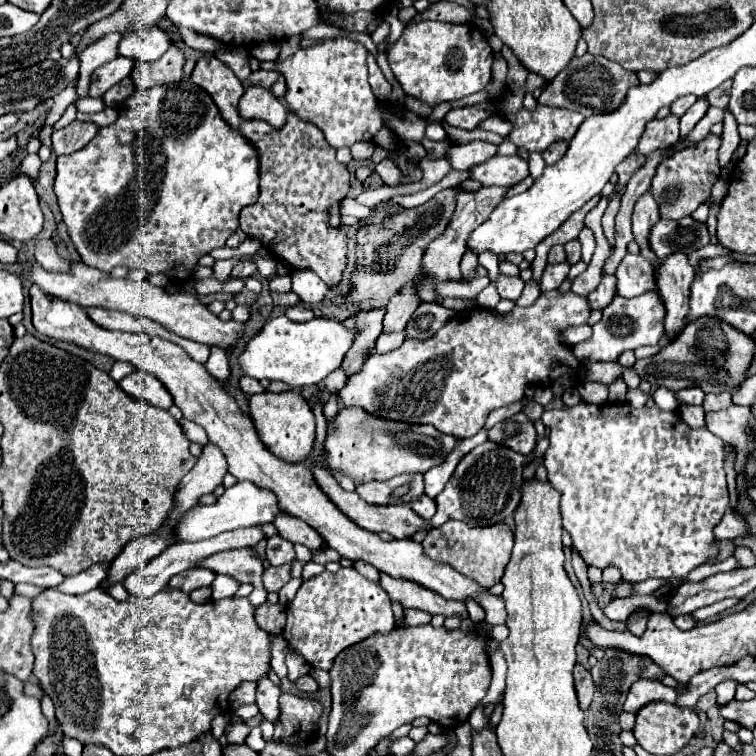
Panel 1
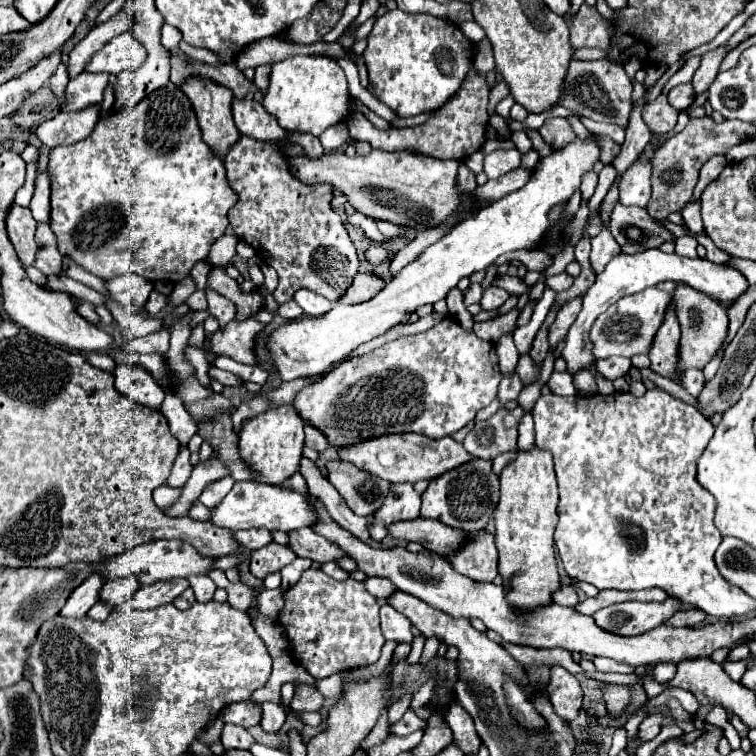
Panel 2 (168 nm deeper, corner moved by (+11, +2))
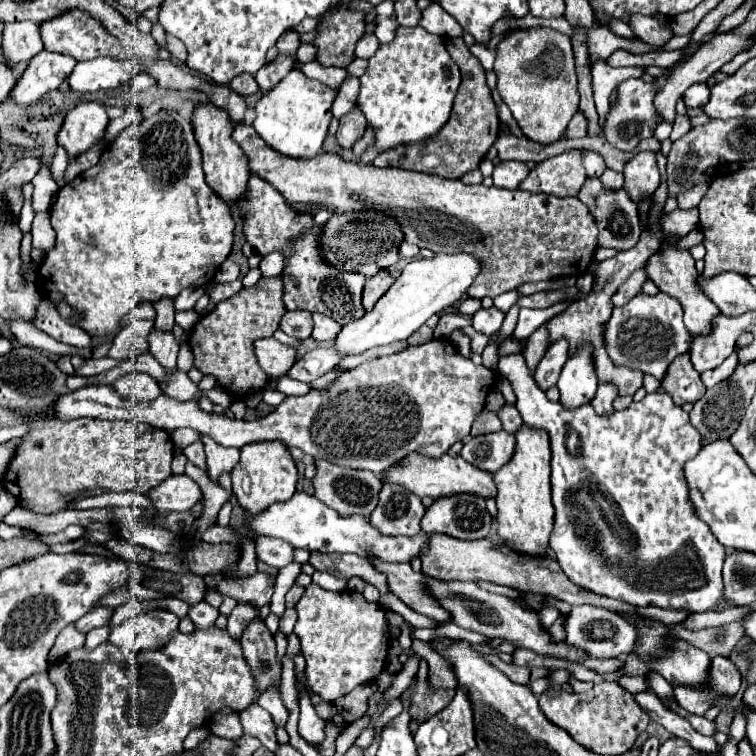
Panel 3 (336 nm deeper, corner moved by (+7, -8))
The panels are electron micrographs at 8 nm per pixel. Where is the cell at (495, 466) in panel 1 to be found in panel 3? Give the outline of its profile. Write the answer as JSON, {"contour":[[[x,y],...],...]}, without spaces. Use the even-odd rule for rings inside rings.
{"contour":[[[467,493],[437,499],[421,519],[423,533],[445,533],[457,539],[483,539],[489,527],[491,515],[485,509],[485,501]]]}

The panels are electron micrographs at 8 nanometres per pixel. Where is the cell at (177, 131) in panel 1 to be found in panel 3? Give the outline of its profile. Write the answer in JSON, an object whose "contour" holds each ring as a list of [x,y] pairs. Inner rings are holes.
{"contour":[[[159,111],[155,113],[153,117],[149,119],[143,119],[139,123],[135,123],[133,127],[125,129],[101,155],[99,163],[91,169],[87,169],[85,173],[77,175],[69,185],[65,185],[63,189],[59,189],[59,195],[57,195],[57,201],[55,205],[51,207],[51,227],[53,231],[57,233],[57,239],[55,239],[55,247],[45,255],[45,259],[41,261],[39,265],[39,271],[37,271],[37,287],[41,289],[41,283],[43,283],[43,289],[47,291],[39,291],[41,297],[43,293],[51,293],[51,291],[57,291],[63,295],[65,303],[77,313],[77,327],[81,327],[85,333],[89,335],[97,335],[97,337],[111,337],[119,325],[121,325],[121,319],[125,315],[131,313],[131,309],[141,303],[141,301],[149,301],[149,303],[155,303],[159,299],[173,299],[177,297],[183,289],[187,287],[207,287],[211,281],[213,281],[213,275],[215,275],[215,269],[227,259],[227,255],[231,253],[231,247],[233,247],[233,227],[235,227],[235,221],[233,221],[233,215],[227,207],[225,201],[221,201],[213,191],[211,187],[205,183],[205,177],[203,177],[203,169],[201,169],[201,151],[199,151],[199,145],[193,137],[193,125],[183,119],[179,113],[175,111]]]}

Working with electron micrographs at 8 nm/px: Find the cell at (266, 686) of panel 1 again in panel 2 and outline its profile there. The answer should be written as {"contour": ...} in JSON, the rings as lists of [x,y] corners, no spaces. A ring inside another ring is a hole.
{"contour":[[[269,701],[261,703],[261,727],[265,731],[271,731],[271,733],[279,731],[285,723],[285,717],[287,717],[287,713],[283,711],[281,705],[269,703]]]}

